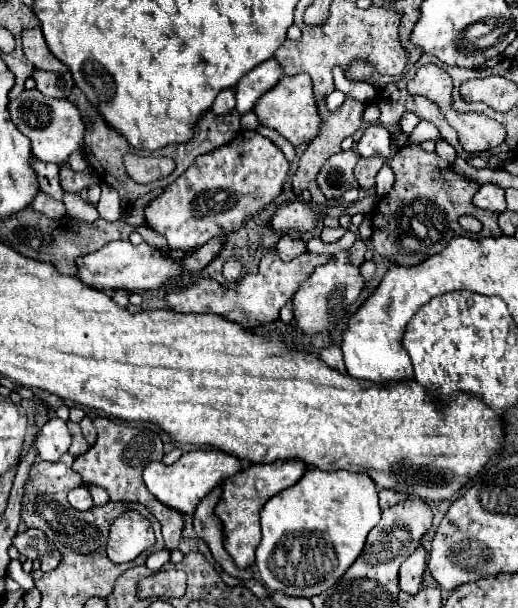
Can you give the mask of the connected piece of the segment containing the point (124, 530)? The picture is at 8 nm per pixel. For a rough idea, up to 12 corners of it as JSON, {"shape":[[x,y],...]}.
{"shape":[[126,510],[110,526],[108,558],[132,562],[154,546],[152,522]]}

